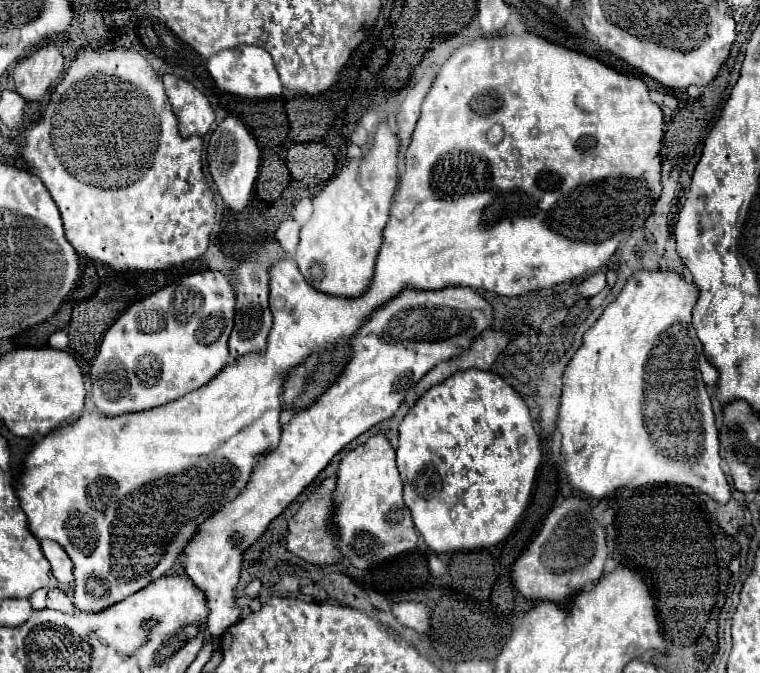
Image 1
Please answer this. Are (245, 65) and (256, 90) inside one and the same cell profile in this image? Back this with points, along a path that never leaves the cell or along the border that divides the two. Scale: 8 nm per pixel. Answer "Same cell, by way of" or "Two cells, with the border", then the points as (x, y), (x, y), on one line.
Same cell, by way of (242, 81)

